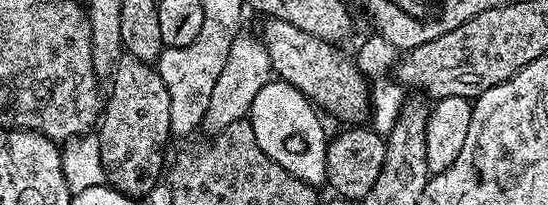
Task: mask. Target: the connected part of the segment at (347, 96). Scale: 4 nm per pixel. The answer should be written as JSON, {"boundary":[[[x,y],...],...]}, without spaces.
{"boundary":[[[269,17],[266,20],[265,28],[259,31],[259,38],[271,57],[276,78],[295,85],[295,89],[302,91],[310,103],[322,112],[330,111],[335,118],[342,119],[342,124],[356,124],[370,114],[370,82],[356,62],[340,51],[340,46],[311,33],[303,33],[303,29],[282,19]]]}

